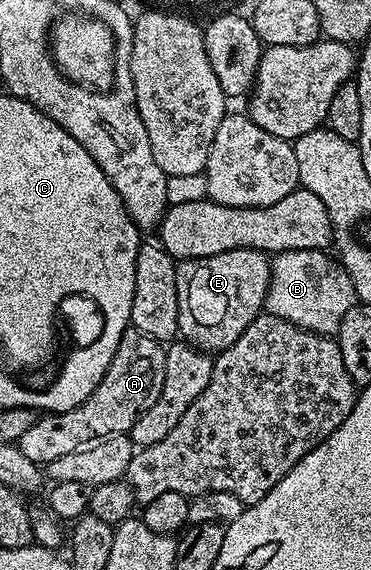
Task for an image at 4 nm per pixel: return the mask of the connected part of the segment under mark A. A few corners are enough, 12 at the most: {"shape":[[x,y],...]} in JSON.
{"shape":[[128,327],[73,410],[40,415],[17,447],[46,466],[130,433],[157,402],[167,353]]}

